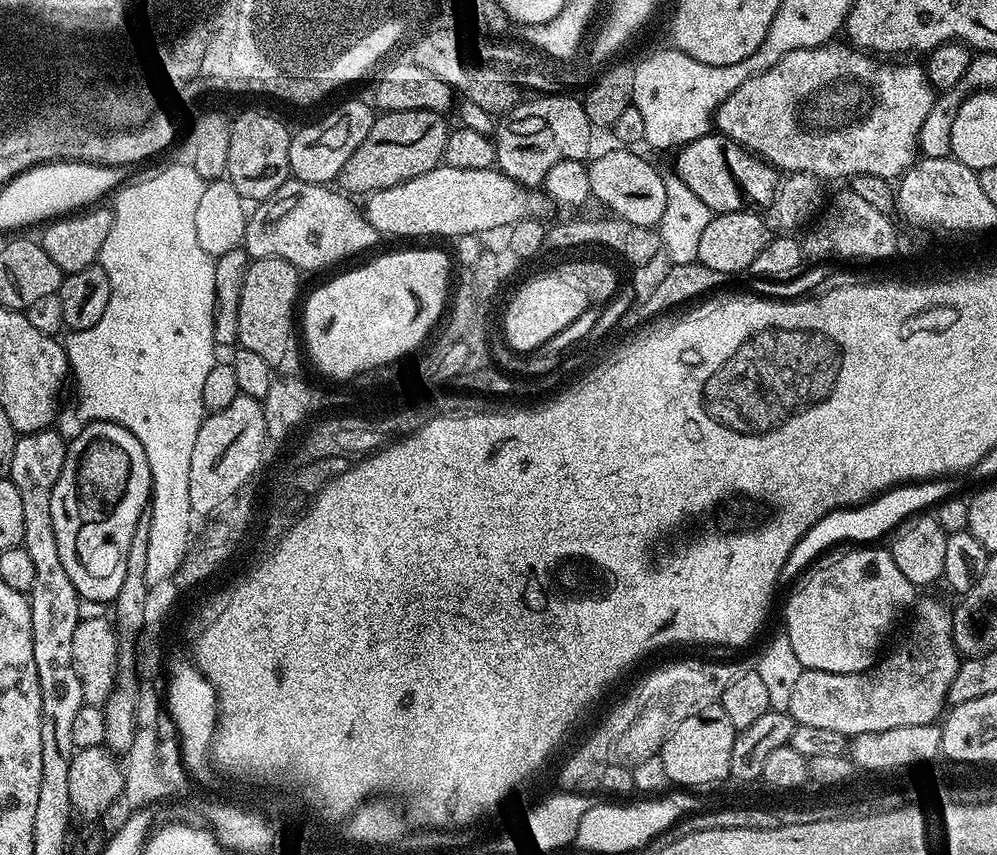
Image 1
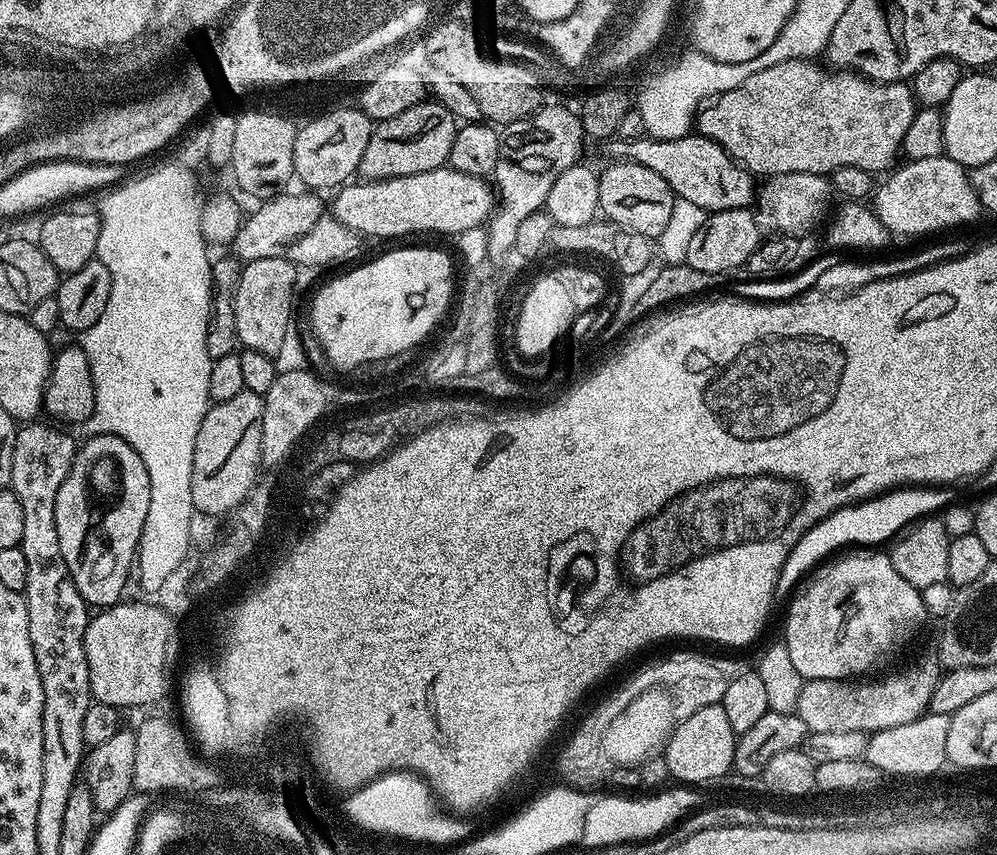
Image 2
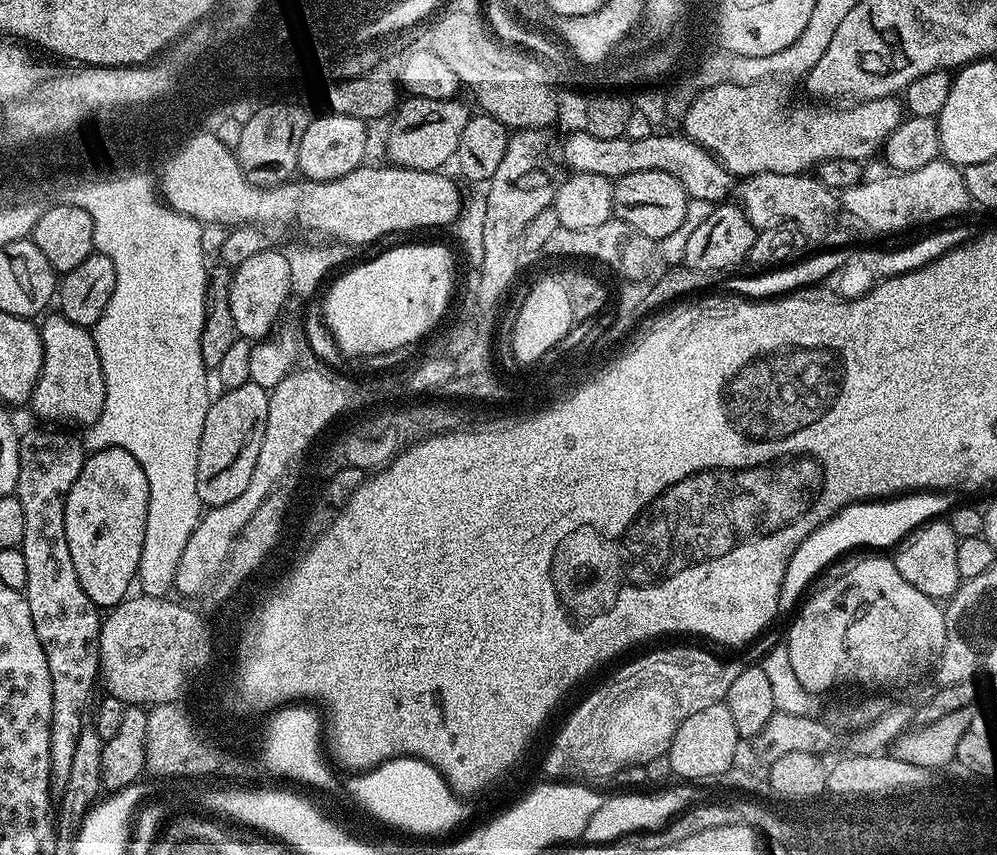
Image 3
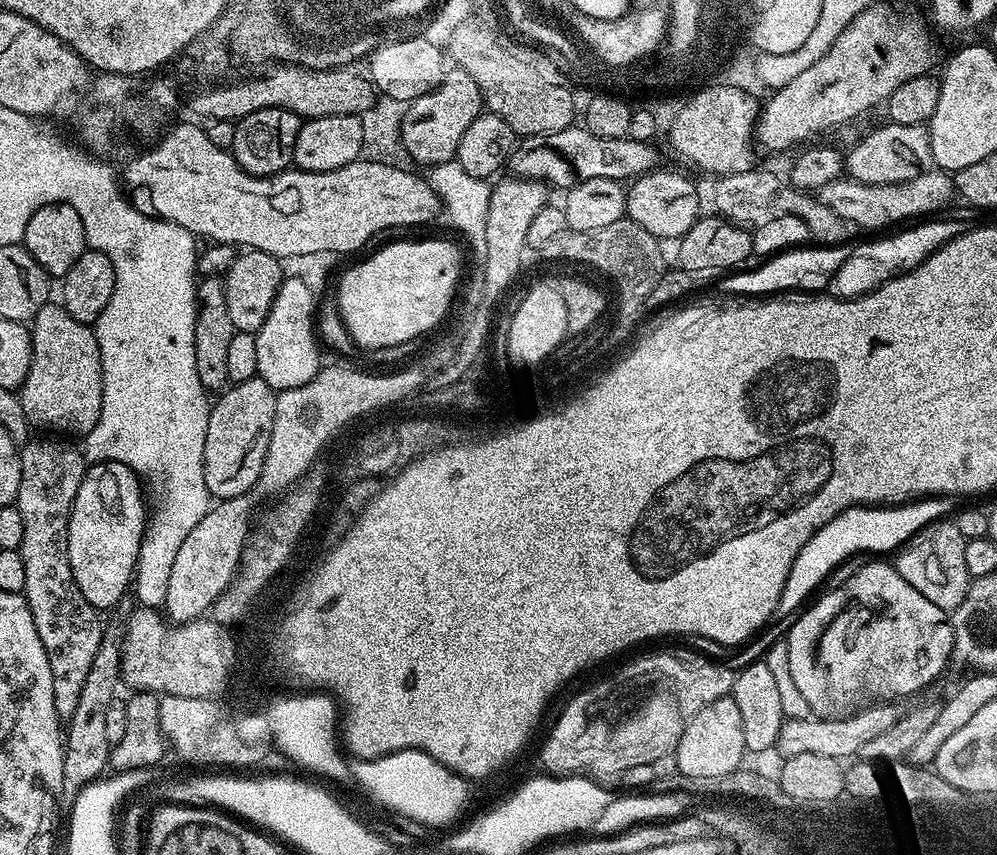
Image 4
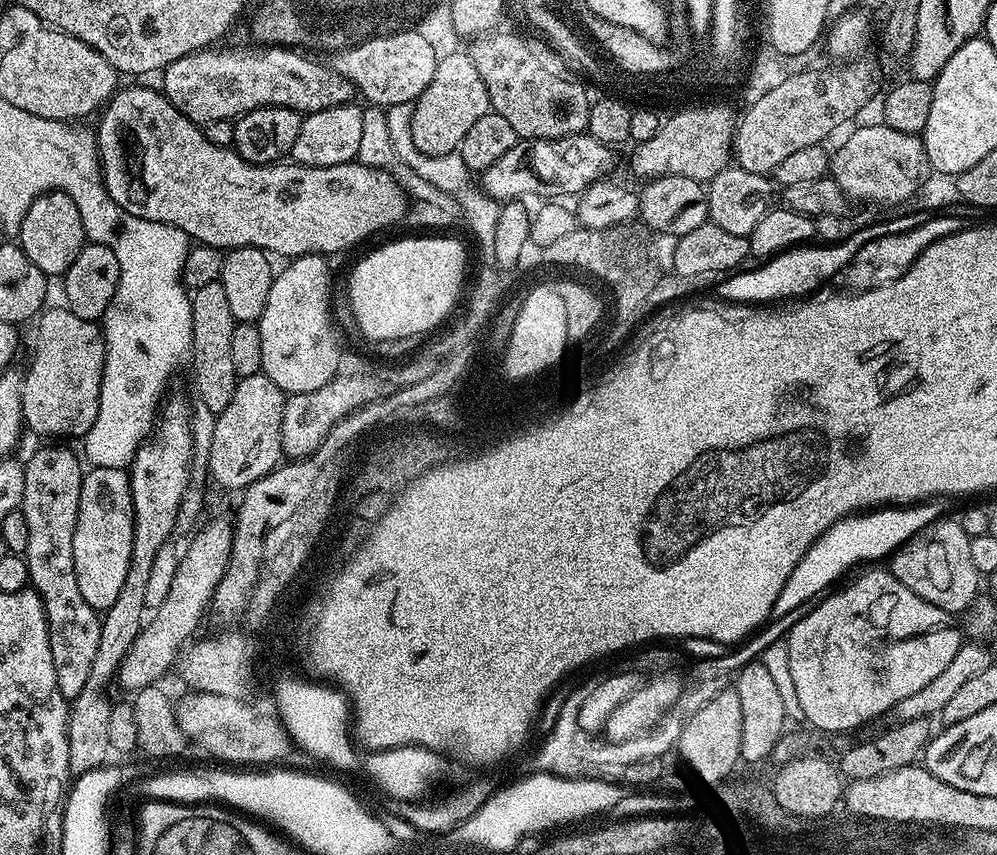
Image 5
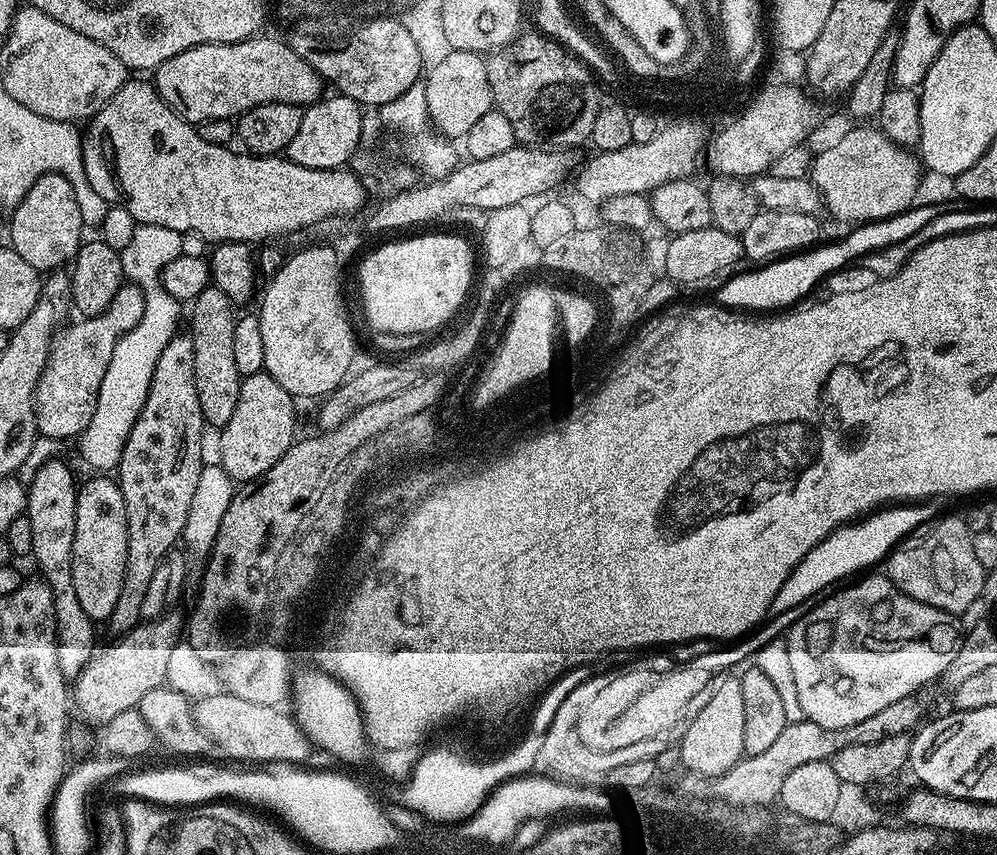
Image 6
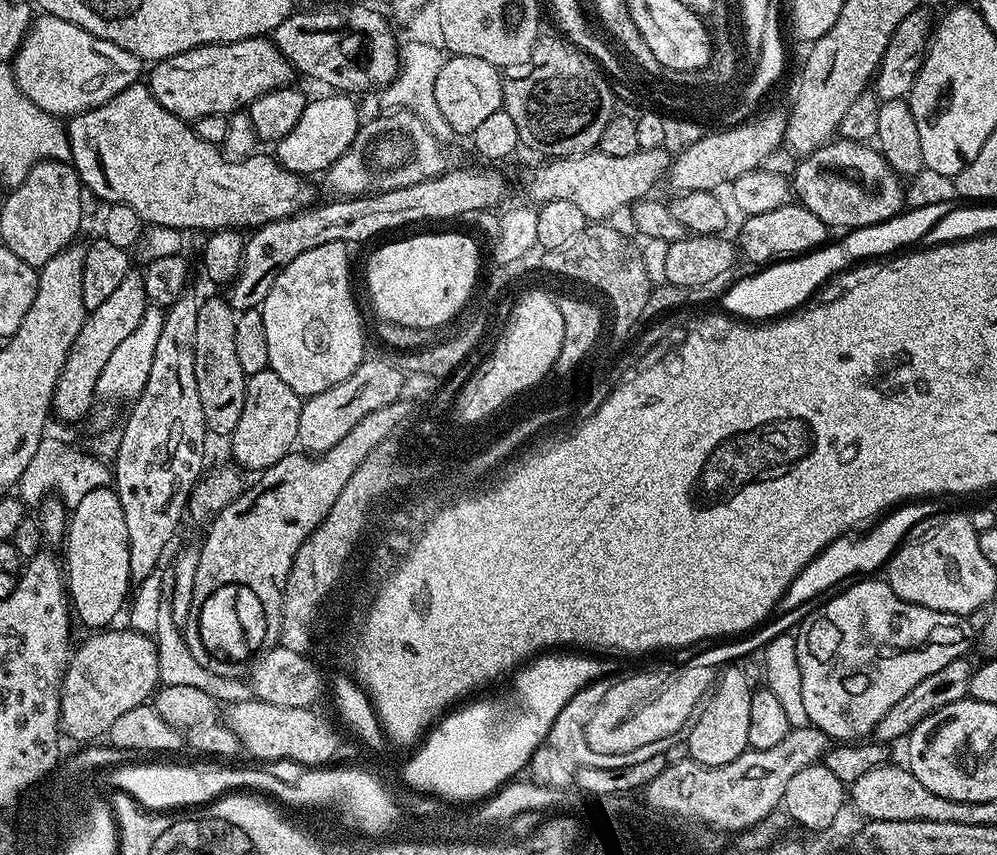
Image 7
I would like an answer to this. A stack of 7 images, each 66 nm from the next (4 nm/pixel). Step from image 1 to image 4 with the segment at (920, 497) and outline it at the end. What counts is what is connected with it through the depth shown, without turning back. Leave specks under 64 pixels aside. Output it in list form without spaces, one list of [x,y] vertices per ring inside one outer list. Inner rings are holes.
[[[941,494],[935,497],[920,498],[903,504],[889,506],[856,505],[836,515],[826,526],[815,532],[814,537],[806,542],[787,575],[775,617],[780,619],[795,613],[802,605],[802,600],[816,589],[824,578],[846,558],[858,552],[890,552],[899,549],[914,533],[935,520],[951,515],[958,506],[957,497]]]

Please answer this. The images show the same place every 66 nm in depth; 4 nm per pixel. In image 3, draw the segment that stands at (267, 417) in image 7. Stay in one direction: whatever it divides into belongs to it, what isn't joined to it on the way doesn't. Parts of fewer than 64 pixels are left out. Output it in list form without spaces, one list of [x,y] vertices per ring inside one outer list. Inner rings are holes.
[[[246,383],[237,388],[230,388],[219,393],[221,396],[211,401],[206,414],[206,426],[202,426],[202,438],[198,446],[198,498],[201,505],[208,508],[222,506],[242,494],[249,485],[258,452],[261,449],[262,438],[266,431],[266,414],[269,389],[254,383]]]

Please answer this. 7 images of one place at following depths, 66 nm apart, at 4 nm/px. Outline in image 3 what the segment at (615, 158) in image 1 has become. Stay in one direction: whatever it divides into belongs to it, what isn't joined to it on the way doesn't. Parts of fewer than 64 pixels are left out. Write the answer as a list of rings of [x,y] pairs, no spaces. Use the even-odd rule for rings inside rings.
[[[658,170],[626,174],[613,183],[612,189],[614,216],[654,241],[659,242],[668,234],[673,234],[686,218],[687,206],[690,203],[689,194],[682,182],[678,182],[678,178],[670,178],[670,174],[662,174]]]

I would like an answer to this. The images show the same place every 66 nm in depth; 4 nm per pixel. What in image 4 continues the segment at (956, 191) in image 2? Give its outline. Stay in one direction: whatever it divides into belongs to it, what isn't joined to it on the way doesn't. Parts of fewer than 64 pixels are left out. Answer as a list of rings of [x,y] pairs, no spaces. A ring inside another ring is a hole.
[[[929,170],[918,174],[918,178],[910,178],[910,182],[901,184],[863,184],[851,178],[841,178],[834,182],[826,182],[826,186],[818,189],[818,197],[822,205],[830,207],[846,222],[856,224],[857,229],[860,230],[863,228],[888,230],[893,226],[915,221],[917,218],[931,217],[939,213],[936,211],[948,199],[953,199],[953,196],[953,177],[943,170]]]

